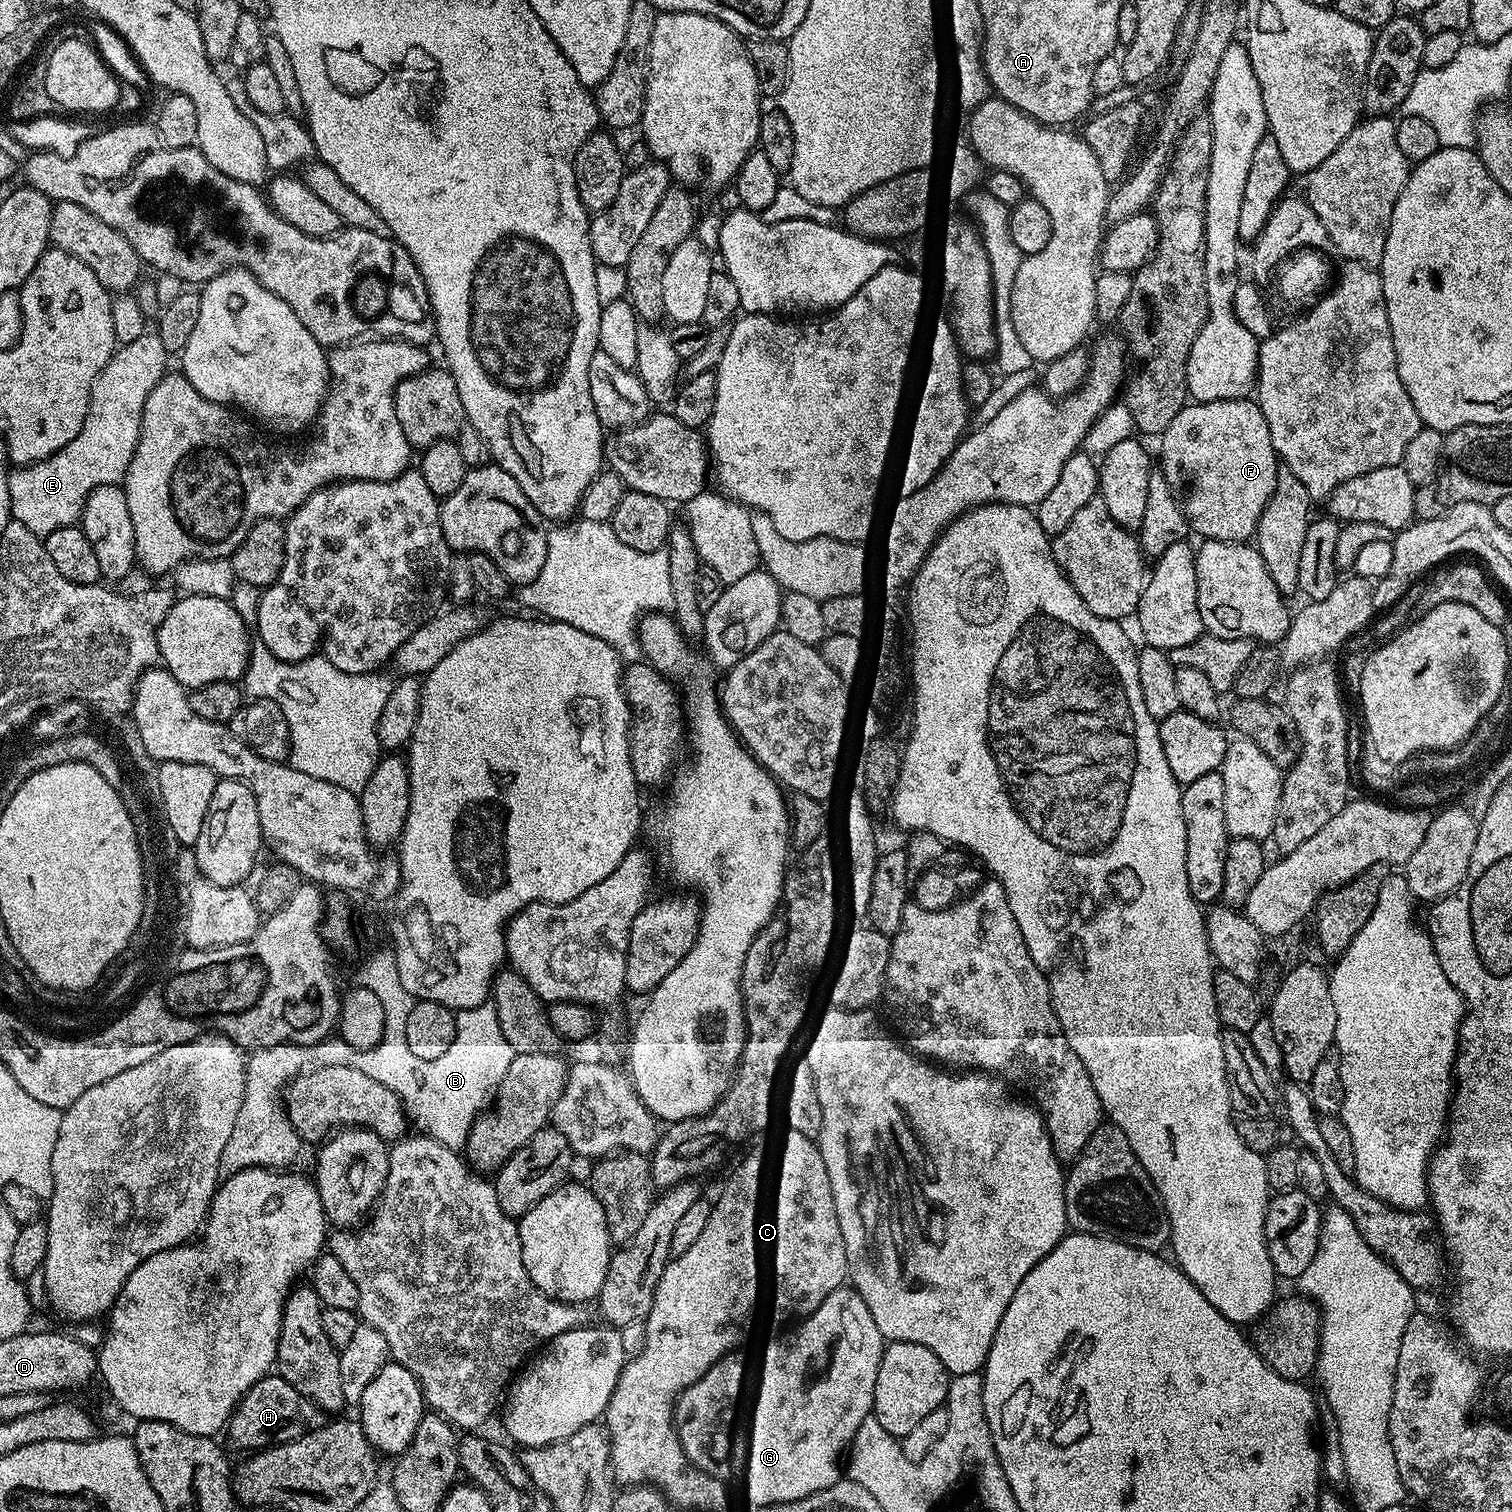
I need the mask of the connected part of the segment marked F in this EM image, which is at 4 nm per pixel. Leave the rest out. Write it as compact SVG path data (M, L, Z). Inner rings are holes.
M1255 399L1189 402L1176 415L1174 422L1170 422L1161 440L1164 441L1160 444L1158 464L1164 467L1161 468L1162 474L1169 484L1179 486L1187 480L1196 483L1188 501L1185 499L1182 504L1189 529L1204 540L1225 540L1231 544L1251 541L1255 537L1258 520L1274 494L1278 471L1274 442L1270 438L1266 418Z

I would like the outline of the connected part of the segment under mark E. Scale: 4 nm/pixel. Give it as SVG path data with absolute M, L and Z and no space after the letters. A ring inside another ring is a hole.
M145 330L138 338L134 338L134 342L117 347L110 362L102 366L98 378L92 384L88 413L82 422L82 430L78 430L76 437L48 460L16 466L9 471L8 490L13 520L22 522L22 526L26 526L26 530L30 530L35 536L46 537L59 528L73 527L84 512L85 498L98 486L110 486L123 481L138 442L144 403L150 390L166 375L164 363L167 360L170 360L170 353L162 346L162 338L152 330Z

